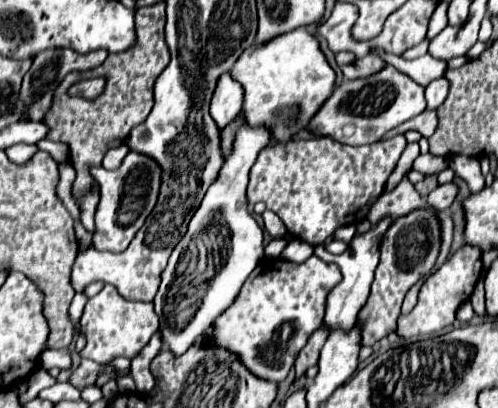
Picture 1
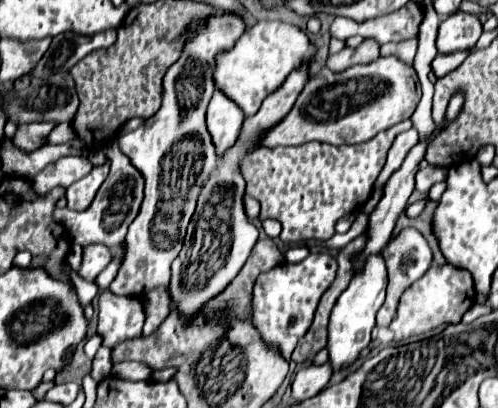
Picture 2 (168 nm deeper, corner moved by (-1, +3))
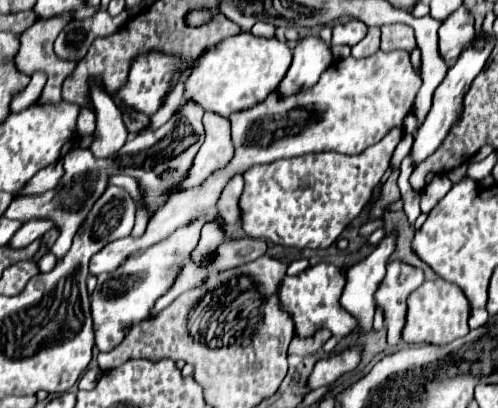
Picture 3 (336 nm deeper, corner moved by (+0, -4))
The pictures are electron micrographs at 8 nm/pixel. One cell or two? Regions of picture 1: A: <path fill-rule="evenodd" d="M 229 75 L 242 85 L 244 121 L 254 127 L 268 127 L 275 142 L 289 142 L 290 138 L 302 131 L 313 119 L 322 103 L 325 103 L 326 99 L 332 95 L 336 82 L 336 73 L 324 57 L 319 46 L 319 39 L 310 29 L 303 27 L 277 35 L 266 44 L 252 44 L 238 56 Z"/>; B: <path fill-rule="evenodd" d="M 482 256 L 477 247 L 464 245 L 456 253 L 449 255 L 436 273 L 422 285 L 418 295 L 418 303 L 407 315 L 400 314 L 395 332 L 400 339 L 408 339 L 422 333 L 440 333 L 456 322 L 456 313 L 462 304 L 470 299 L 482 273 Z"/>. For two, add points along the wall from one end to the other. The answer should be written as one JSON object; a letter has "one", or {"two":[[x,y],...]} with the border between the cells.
{"A":"one","B":"one"}

